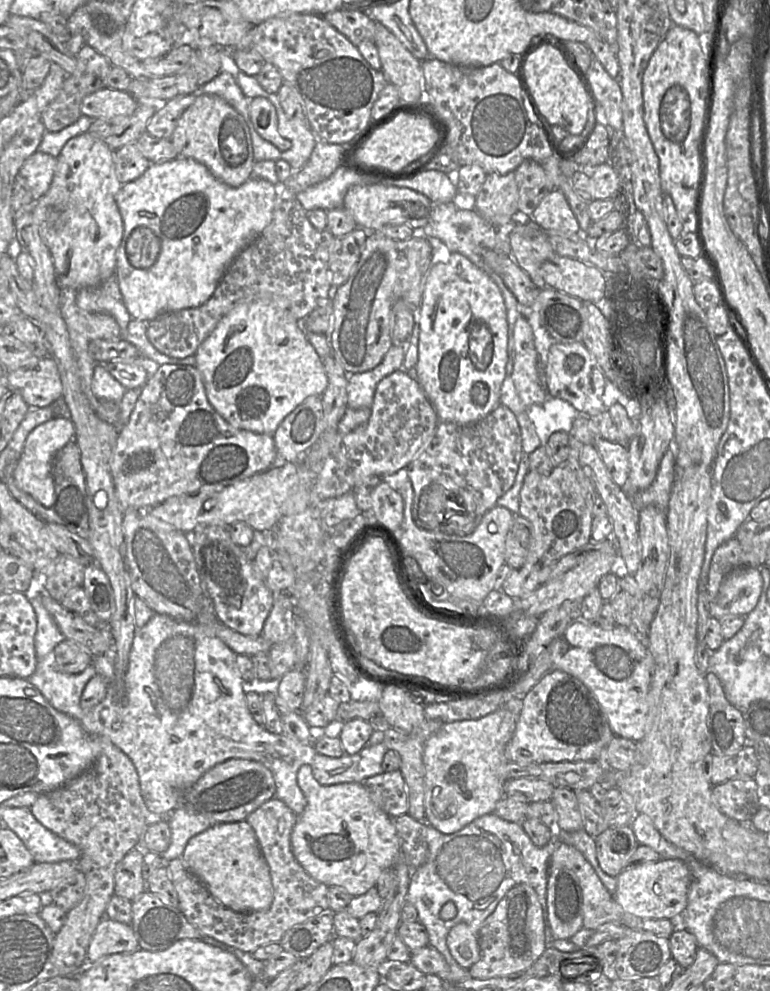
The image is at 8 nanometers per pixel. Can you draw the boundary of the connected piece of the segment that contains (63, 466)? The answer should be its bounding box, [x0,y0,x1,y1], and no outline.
[3,441,89,539]

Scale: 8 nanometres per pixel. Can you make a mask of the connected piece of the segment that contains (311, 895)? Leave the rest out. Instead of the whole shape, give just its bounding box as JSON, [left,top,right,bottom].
[165,797,329,953]

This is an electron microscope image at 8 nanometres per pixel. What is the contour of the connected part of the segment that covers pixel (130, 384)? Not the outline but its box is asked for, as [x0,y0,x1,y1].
[103,355,160,390]

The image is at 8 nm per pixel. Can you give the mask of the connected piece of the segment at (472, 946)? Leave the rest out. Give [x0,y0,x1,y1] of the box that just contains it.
[446,925,480,969]

